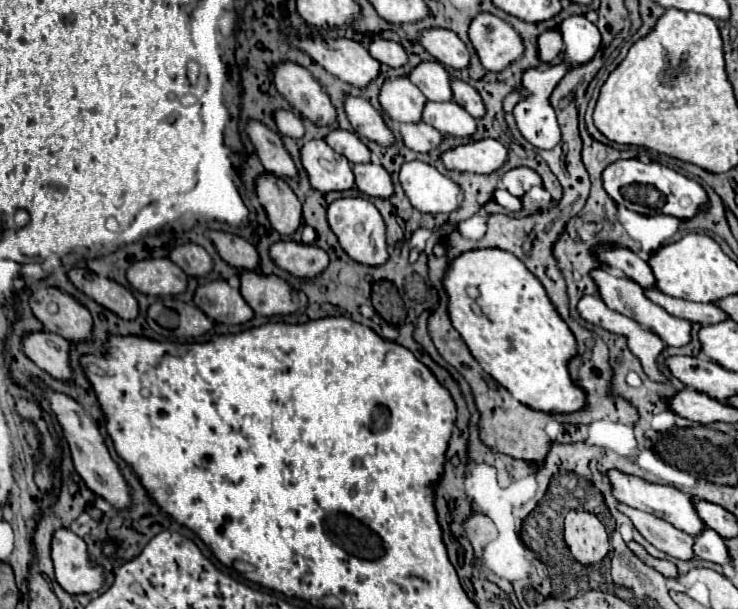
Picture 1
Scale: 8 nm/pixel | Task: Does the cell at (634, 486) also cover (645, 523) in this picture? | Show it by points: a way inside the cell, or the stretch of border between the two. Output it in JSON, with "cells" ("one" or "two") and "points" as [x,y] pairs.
{"cells":"two","points":[[621,503],[657,516],[657,518],[665,520],[665,522],[672,524],[675,528],[693,537]]}

